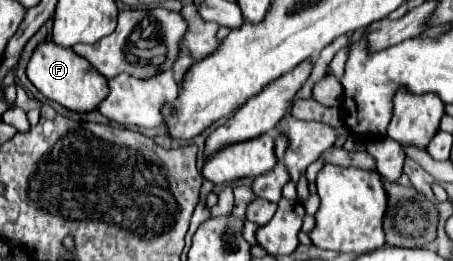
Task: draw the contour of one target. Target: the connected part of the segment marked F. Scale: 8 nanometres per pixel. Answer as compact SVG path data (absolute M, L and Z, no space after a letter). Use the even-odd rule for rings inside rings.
M44 40L42 44L38 44L38 48L34 50L30 62L28 62L28 80L52 102L62 104L68 110L76 110L76 112L90 112L96 110L100 100L104 100L104 96L108 94L108 86L104 76L92 68L92 64L88 64L88 60L84 60L82 56L78 56L72 48L64 48L58 46L54 42Z

